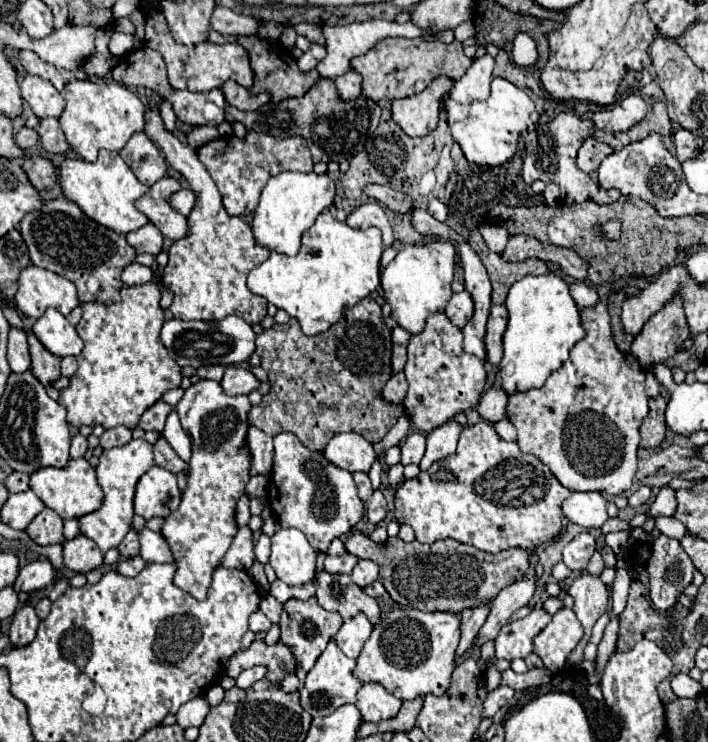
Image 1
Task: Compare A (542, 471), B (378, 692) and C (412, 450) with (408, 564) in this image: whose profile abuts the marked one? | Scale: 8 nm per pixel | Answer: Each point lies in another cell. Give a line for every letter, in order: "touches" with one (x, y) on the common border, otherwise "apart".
A: touches (474, 546)
B: apart
C: apart

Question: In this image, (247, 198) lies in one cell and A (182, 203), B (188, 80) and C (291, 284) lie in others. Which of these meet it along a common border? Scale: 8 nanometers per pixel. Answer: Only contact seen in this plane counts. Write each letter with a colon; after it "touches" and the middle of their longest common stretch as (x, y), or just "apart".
A: apart
B: apart
C: apart

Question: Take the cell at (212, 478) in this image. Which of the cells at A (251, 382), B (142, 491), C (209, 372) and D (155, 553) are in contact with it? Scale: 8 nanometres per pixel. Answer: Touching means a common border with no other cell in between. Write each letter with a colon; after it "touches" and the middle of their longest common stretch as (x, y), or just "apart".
A: touches (230, 394)
B: touches (176, 508)
C: touches (210, 379)
D: touches (168, 545)

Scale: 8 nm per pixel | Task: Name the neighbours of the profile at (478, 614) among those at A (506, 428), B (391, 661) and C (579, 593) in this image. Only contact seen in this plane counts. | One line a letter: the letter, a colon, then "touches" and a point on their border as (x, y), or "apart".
A: apart
B: touches (459, 636)
C: apart

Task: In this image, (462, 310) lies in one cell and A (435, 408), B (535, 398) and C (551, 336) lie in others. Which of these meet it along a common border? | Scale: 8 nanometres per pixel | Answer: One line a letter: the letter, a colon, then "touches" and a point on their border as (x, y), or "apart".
A: touches (451, 321)
B: apart
C: apart

